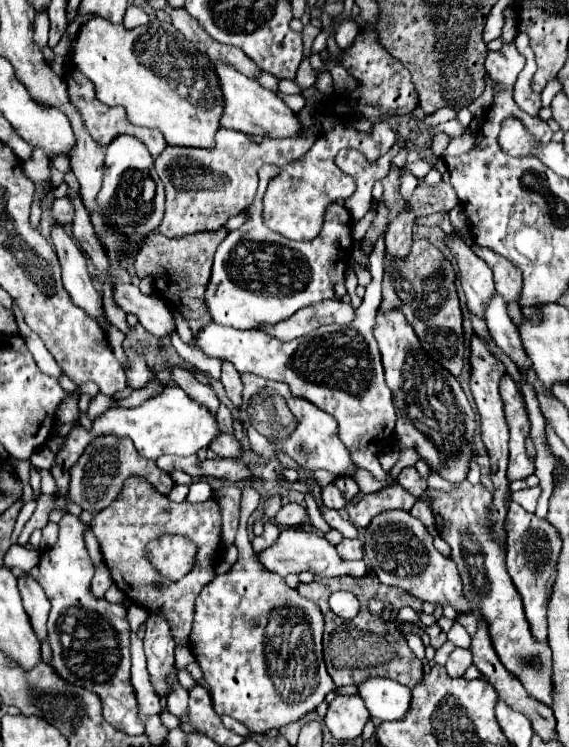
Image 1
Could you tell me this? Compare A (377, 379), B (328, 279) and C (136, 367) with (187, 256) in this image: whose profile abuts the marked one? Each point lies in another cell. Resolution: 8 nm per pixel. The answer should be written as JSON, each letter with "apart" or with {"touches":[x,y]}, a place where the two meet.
{"A":{"touches":[202,328]},"B":{"touches":[210,277]},"C":"apart"}

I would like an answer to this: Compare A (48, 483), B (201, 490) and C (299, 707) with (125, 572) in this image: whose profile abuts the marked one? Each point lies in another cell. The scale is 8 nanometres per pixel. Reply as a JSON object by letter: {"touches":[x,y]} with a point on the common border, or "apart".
{"A":"apart","B":{"touches":[198,502]},"C":{"touches":[193,609]}}

